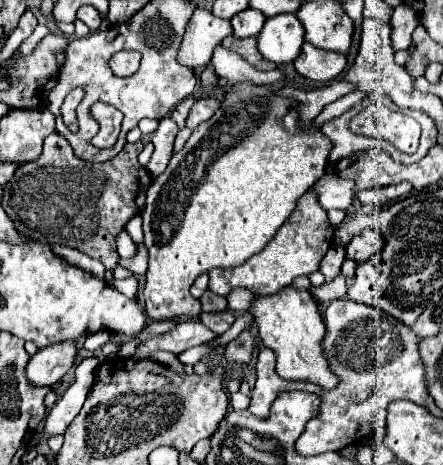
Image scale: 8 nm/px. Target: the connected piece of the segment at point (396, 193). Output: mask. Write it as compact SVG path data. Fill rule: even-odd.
M401 182L395 186L385 186L385 188L371 188L356 193L356 197L361 203L374 205L381 208L393 200L403 198L407 192L411 192L411 184L409 182Z

